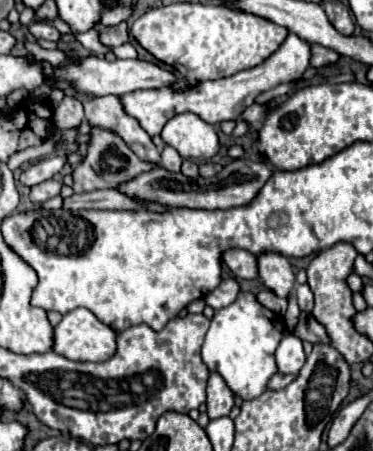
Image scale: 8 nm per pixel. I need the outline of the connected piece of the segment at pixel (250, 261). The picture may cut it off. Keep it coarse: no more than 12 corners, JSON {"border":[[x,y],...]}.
{"border":[[224,250],[222,260],[240,278],[258,276],[256,256]]}

